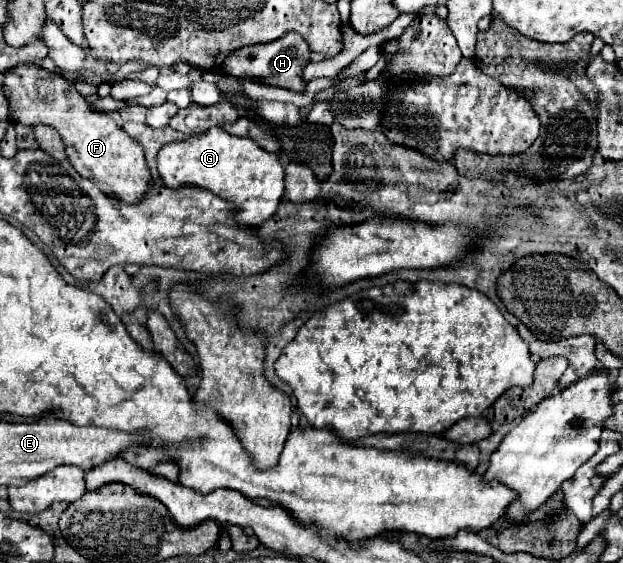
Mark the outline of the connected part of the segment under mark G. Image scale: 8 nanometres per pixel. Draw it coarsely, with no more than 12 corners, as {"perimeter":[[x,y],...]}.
{"perimeter":[[221,127],[167,143],[167,187],[192,185],[257,227],[283,197],[283,165]]}

